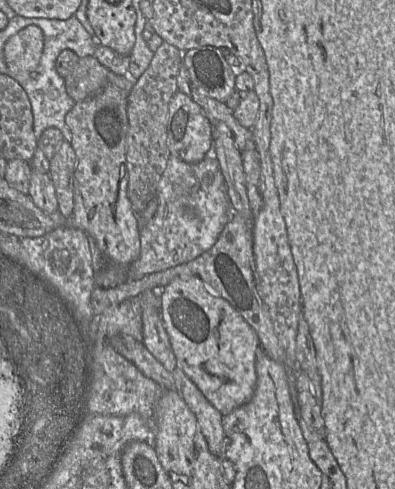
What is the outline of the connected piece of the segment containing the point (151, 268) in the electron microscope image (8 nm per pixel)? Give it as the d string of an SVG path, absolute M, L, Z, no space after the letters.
M170 155L158 184L156 199L155 215L140 228L140 255L128 266L128 280L137 280L196 259L214 246L231 217L225 179L213 155L197 163L187 163Z

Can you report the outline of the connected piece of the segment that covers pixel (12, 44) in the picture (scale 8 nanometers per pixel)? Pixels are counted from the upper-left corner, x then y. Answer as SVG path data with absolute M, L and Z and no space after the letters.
M35 25L26 26L10 37L3 50L8 74L18 82L32 77L39 66L43 47L43 32Z

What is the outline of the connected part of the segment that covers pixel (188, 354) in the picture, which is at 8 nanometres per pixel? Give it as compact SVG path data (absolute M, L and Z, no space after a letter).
M196 276L173 279L159 294L161 317L185 375L223 416L249 402L257 382L256 356L261 350L252 327Z

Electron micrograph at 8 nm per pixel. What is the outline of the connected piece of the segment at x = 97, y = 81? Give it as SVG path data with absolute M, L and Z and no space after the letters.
M91 56L79 59L64 81L66 92L75 103L97 95L108 84L130 93L135 82L130 77L112 73Z

